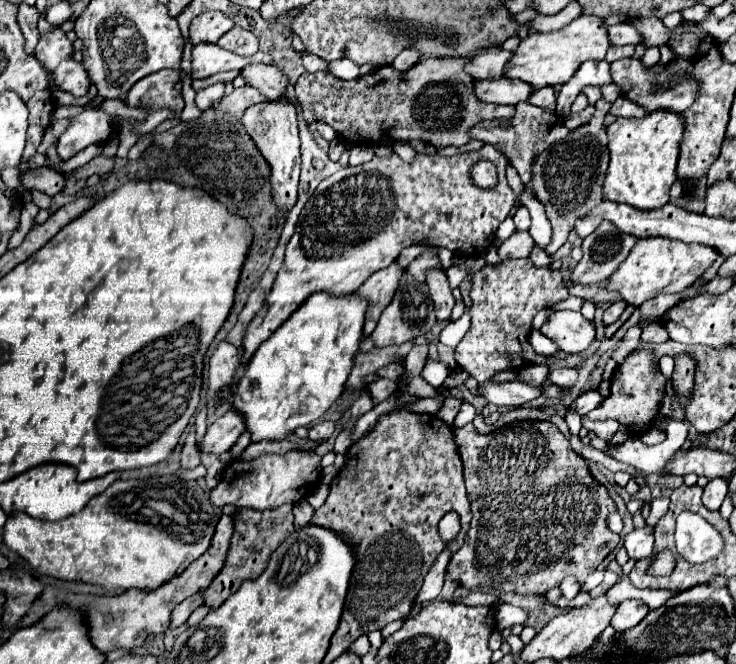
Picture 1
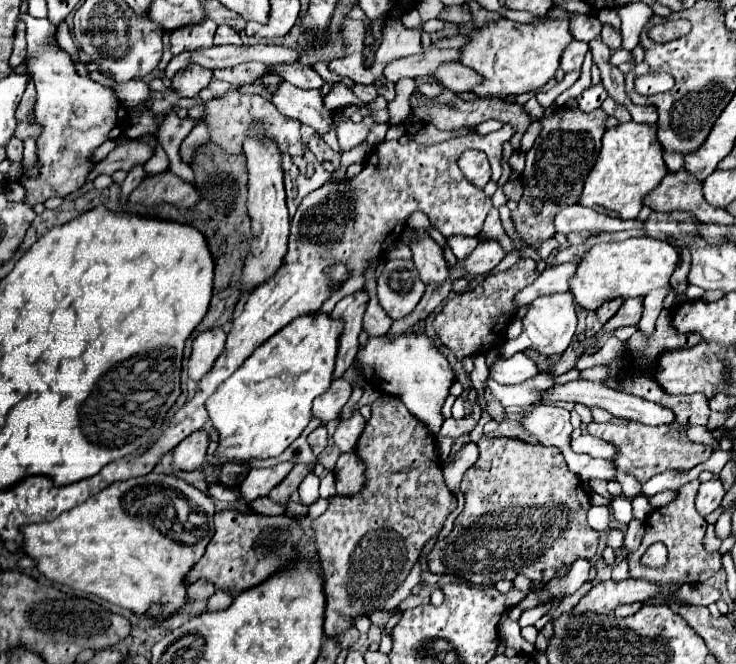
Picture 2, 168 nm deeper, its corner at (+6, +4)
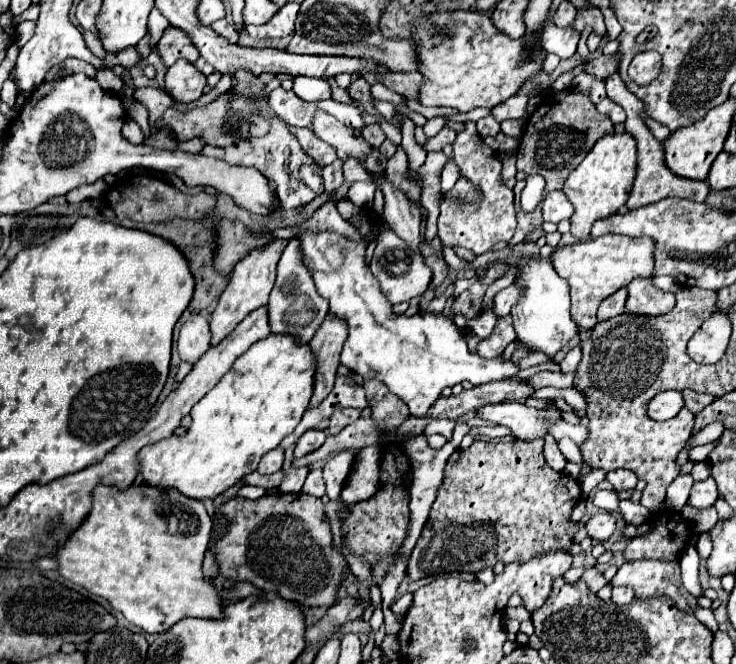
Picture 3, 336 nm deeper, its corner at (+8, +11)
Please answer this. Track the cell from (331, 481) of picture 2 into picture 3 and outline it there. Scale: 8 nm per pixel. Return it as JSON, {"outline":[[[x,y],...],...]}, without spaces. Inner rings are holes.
{"outline":[[[342,451],[326,461],[324,465],[324,483],[326,483],[326,495],[334,501],[340,497],[340,489],[344,487],[344,481],[352,469],[354,451]]]}

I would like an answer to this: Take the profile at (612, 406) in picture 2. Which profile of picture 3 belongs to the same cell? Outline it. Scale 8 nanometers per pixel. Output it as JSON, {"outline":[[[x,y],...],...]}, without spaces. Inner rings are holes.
{"outline":[[[662,391],[650,399],[648,417],[654,421],[666,421],[676,417],[682,407],[684,407],[684,399],[680,391]]]}

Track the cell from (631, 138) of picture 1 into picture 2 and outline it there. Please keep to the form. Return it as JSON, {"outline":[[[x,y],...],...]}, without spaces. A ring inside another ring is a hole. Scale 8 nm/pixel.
{"outline":[[[636,122],[620,124],[618,128],[606,130],[602,138],[602,150],[590,176],[586,178],[578,204],[612,218],[636,218],[642,210],[642,198],[660,184],[666,172],[668,170],[662,160],[662,146],[656,138],[656,126]]]}

